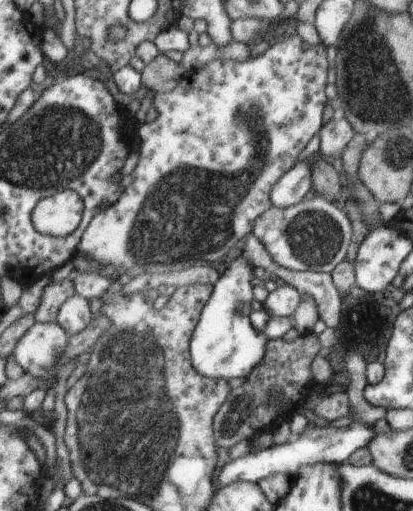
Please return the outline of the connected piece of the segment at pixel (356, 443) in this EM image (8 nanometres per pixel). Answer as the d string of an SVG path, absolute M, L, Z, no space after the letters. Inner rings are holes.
M352 420L348 425L339 428L334 426L327 429L314 427L305 430L302 434L292 437L285 444L272 446L231 460L222 468L219 477L220 487L238 480L257 483L263 477L268 477L273 473L295 476L300 467L314 465L314 463L343 464L354 451L360 449L360 447L366 447L376 434L373 425L371 426L362 420Z

